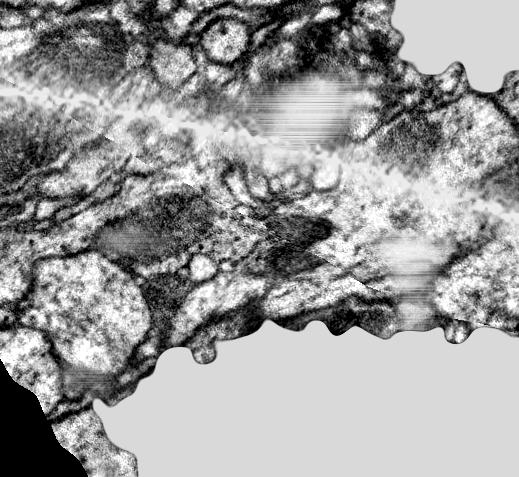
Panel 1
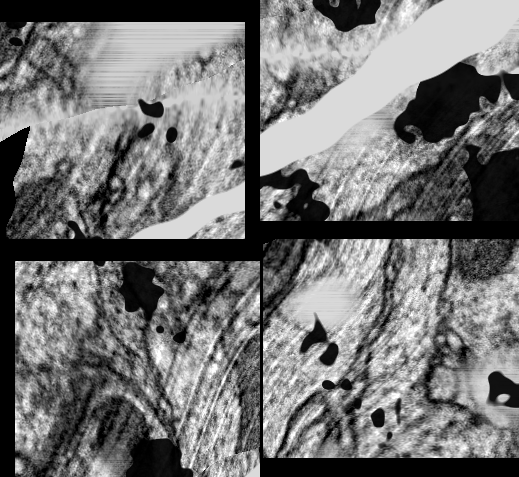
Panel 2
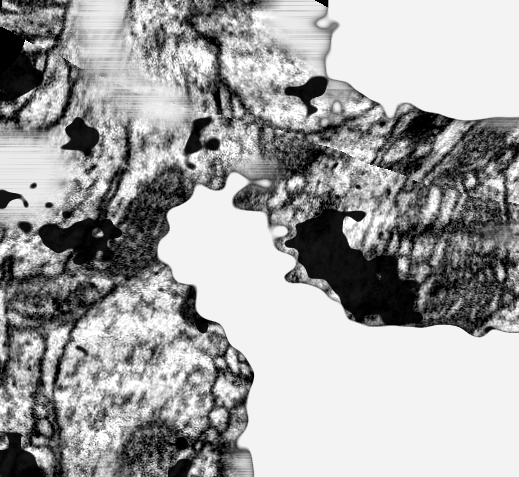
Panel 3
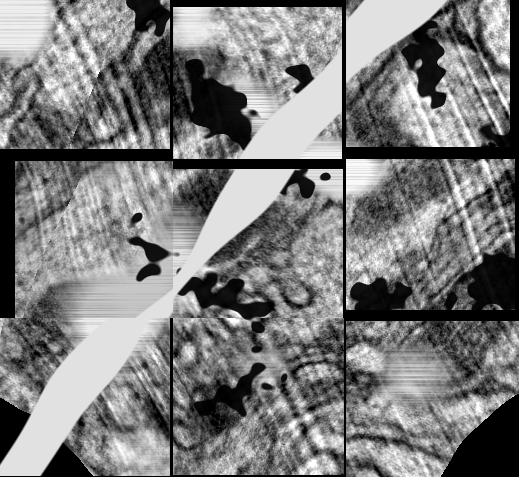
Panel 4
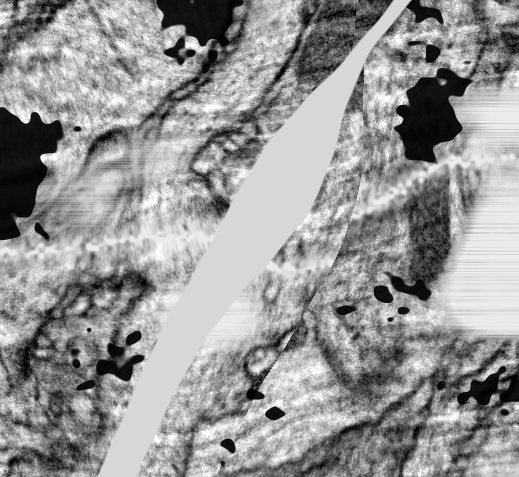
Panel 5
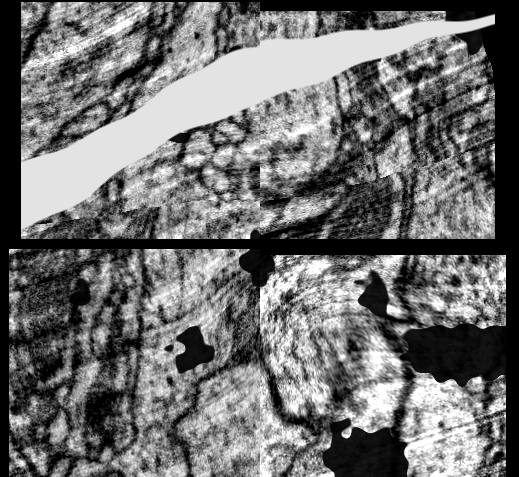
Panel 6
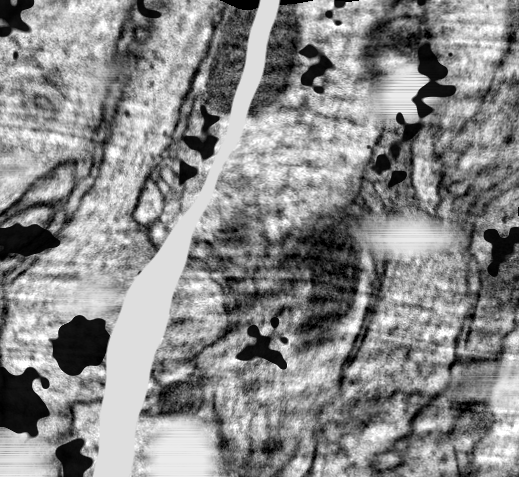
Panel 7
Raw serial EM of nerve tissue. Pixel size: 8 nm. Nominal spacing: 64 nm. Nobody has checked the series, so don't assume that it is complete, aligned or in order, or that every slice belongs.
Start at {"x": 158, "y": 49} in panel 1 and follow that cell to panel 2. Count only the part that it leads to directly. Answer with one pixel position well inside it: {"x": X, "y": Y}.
{"x": 71, "y": 38}

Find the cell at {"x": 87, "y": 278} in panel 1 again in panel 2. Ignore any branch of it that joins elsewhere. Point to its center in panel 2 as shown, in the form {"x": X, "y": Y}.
{"x": 355, "y": 164}

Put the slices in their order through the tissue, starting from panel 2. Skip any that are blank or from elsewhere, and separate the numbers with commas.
2, 5, 7, 6, 3, 4, 1

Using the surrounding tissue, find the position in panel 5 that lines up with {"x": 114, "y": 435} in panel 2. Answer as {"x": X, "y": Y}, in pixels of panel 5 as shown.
{"x": 422, "y": 196}

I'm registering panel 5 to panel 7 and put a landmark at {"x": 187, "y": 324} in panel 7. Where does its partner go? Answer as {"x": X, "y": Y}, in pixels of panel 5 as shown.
{"x": 273, "y": 309}

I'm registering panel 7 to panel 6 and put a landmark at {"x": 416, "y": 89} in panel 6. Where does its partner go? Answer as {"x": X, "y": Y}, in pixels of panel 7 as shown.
{"x": 443, "y": 200}

